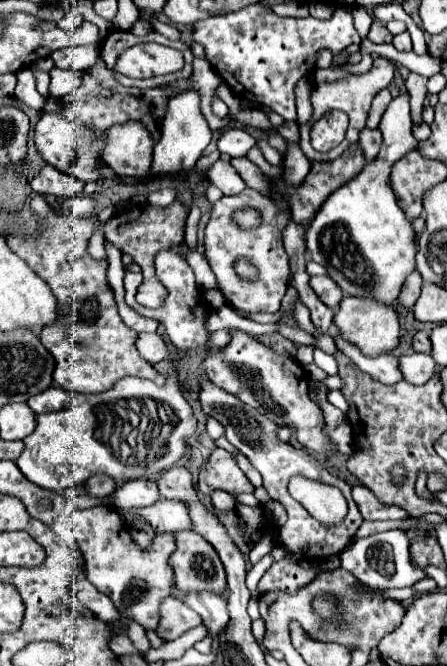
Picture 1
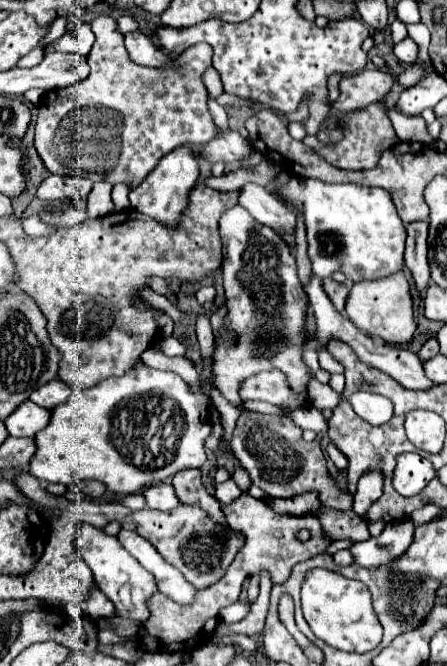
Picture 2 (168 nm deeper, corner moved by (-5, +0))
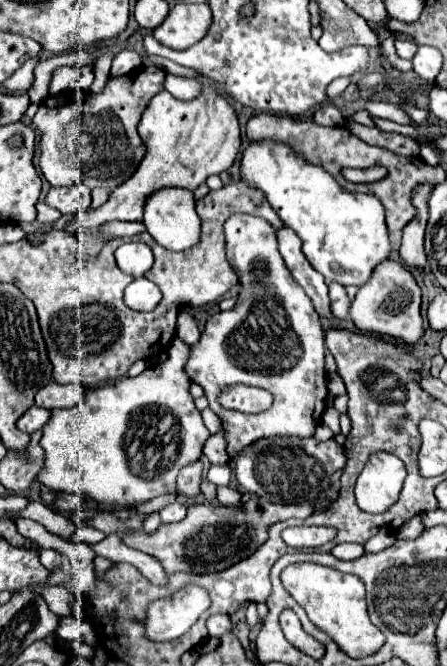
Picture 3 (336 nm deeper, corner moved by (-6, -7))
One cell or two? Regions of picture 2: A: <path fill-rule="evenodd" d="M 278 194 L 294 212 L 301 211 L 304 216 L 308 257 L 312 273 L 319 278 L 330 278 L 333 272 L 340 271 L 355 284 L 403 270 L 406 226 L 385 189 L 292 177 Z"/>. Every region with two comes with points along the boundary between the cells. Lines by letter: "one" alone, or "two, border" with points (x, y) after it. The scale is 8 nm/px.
A: one

